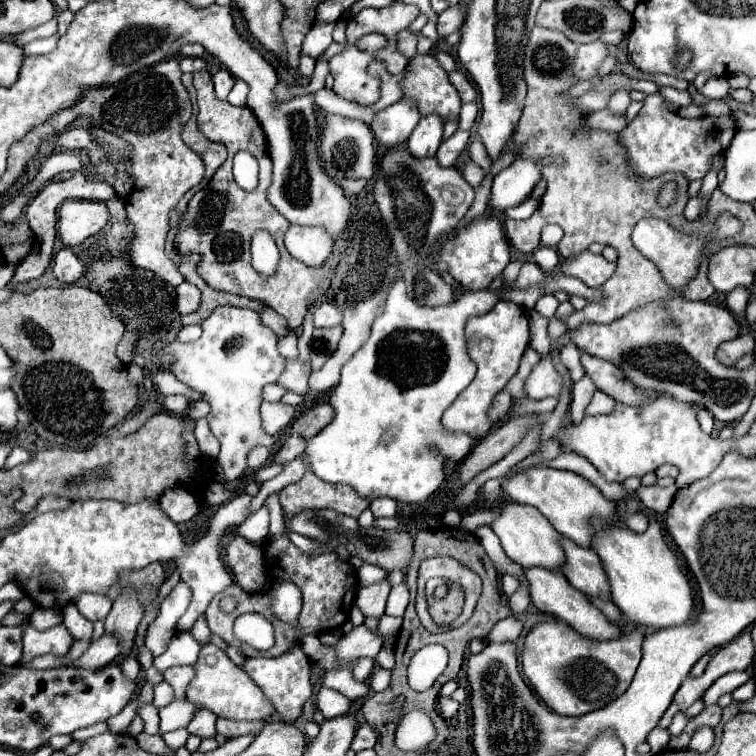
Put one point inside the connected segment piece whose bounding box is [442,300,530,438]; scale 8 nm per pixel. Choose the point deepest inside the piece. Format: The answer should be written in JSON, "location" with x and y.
{"location":[496,341]}

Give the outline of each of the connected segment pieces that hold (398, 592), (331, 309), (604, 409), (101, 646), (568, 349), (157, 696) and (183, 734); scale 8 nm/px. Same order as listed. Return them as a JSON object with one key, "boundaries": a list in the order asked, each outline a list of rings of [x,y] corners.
{"boundaries":[[[[406,584],[394,586],[390,596],[388,596],[388,606],[386,606],[386,614],[392,616],[404,616],[404,610],[408,606],[408,588]]],[[[320,302],[314,308],[314,324],[316,328],[330,328],[342,322],[342,310],[330,302]]],[[[596,392],[592,402],[588,404],[586,408],[586,414],[592,416],[592,414],[610,414],[616,406],[616,400],[612,400],[612,396],[604,394],[604,392]]],[[[102,636],[100,640],[90,642],[88,650],[74,662],[76,668],[84,668],[84,670],[100,670],[108,664],[112,664],[112,660],[118,658],[118,640],[116,636]]],[[[570,342],[560,350],[560,362],[564,364],[564,368],[570,374],[572,382],[578,382],[584,376],[584,368],[580,364],[580,350]]],[[[162,680],[162,682],[154,688],[154,706],[162,708],[162,706],[170,704],[172,700],[174,700],[174,690],[172,690],[172,686],[170,686],[168,682]]],[[[178,728],[178,730],[174,730],[174,732],[166,732],[162,738],[164,738],[164,742],[166,742],[168,748],[176,750],[176,748],[180,748],[180,746],[186,744],[186,740],[188,740],[188,730],[186,730],[186,728]]]]}

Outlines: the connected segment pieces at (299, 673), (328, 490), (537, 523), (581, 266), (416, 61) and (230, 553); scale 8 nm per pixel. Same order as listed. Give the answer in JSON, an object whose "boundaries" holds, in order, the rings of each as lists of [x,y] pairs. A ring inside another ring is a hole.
{"boundaries":[[[[294,644],[284,656],[276,658],[250,658],[244,666],[244,672],[262,688],[264,696],[274,704],[276,716],[284,722],[294,722],[302,714],[302,706],[312,696],[312,682],[310,682],[310,660],[302,652],[300,644]]],[[[306,470],[300,482],[294,482],[280,492],[285,518],[292,518],[302,510],[331,509],[357,519],[368,508],[366,500],[358,500],[350,486],[328,484],[314,478],[318,476],[314,476],[312,470]]],[[[504,502],[502,514],[498,516],[498,520],[494,520],[492,530],[498,534],[498,538],[502,542],[502,548],[508,554],[508,558],[512,558],[522,568],[540,566],[540,568],[562,572],[562,566],[566,564],[564,548],[560,544],[562,534],[558,534],[552,528],[552,524],[534,506],[522,506],[522,504]]],[[[584,250],[584,252],[564,258],[558,268],[562,274],[580,278],[588,286],[602,286],[614,274],[616,264],[608,262],[604,256]]],[[[416,54],[402,84],[404,98],[414,98],[422,116],[438,112],[446,120],[460,112],[458,90],[450,84],[448,72],[432,54]]],[[[234,538],[226,548],[226,560],[236,584],[240,584],[242,590],[254,594],[264,588],[266,568],[262,548],[258,544],[248,542],[246,538]]]]}

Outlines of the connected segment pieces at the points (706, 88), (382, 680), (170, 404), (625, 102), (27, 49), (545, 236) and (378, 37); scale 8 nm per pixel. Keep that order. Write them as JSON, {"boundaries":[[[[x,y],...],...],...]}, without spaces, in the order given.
{"boundaries":[[[[712,78],[708,80],[702,88],[698,88],[698,94],[706,96],[706,98],[724,98],[728,94],[728,82],[726,78]]],[[[376,666],[374,672],[372,672],[372,676],[370,676],[370,688],[374,692],[380,692],[380,690],[386,690],[388,684],[390,684],[390,672],[384,670],[384,668],[380,668],[380,666]]],[[[182,394],[166,396],[162,404],[164,404],[164,410],[168,410],[168,412],[178,412],[180,416],[188,412],[188,400],[186,400]]],[[[616,92],[616,94],[610,96],[606,108],[608,108],[612,114],[620,114],[620,112],[626,112],[628,106],[630,106],[630,94],[628,94],[628,92]]],[[[54,34],[52,38],[42,38],[42,40],[34,40],[30,44],[24,46],[24,56],[36,56],[36,54],[48,54],[56,48],[58,44],[58,34]]],[[[550,224],[542,230],[542,242],[540,244],[542,246],[556,246],[560,242],[560,238],[562,238],[562,228]]],[[[374,32],[374,34],[366,34],[362,38],[362,50],[368,50],[368,52],[376,52],[376,50],[382,50],[386,46],[386,36]]]]}

